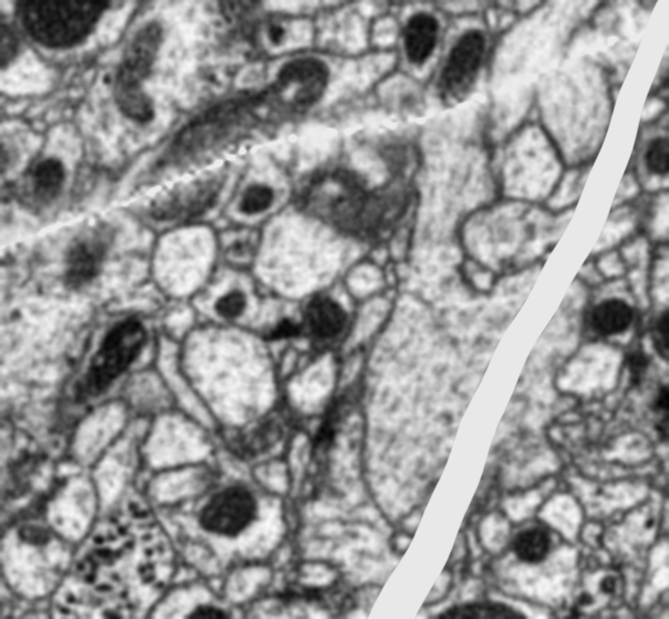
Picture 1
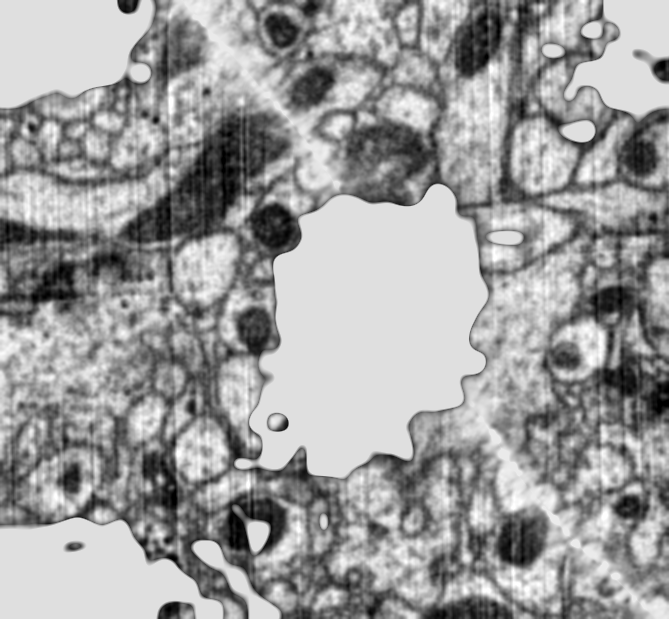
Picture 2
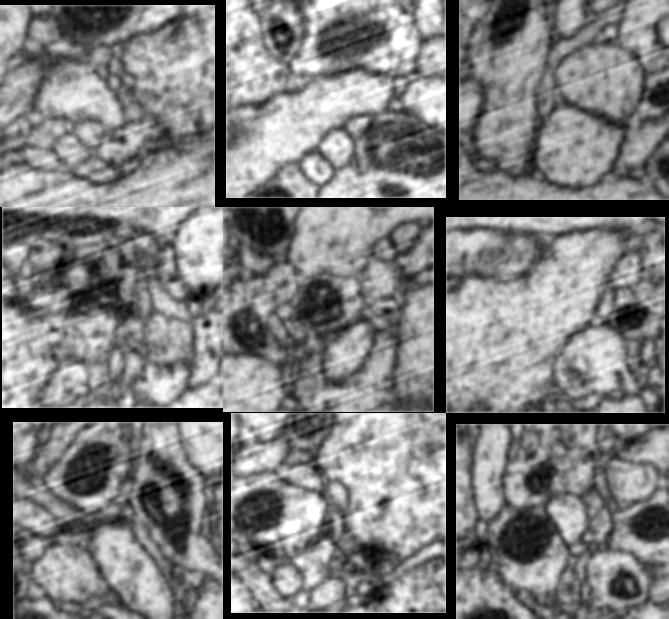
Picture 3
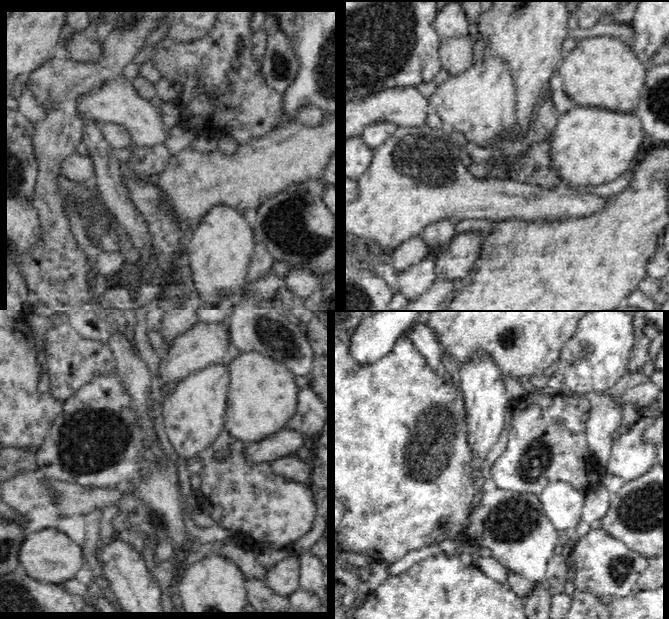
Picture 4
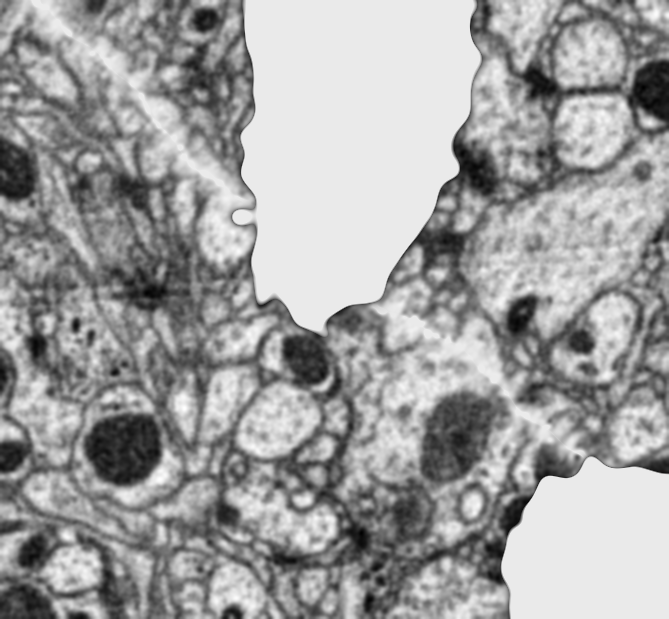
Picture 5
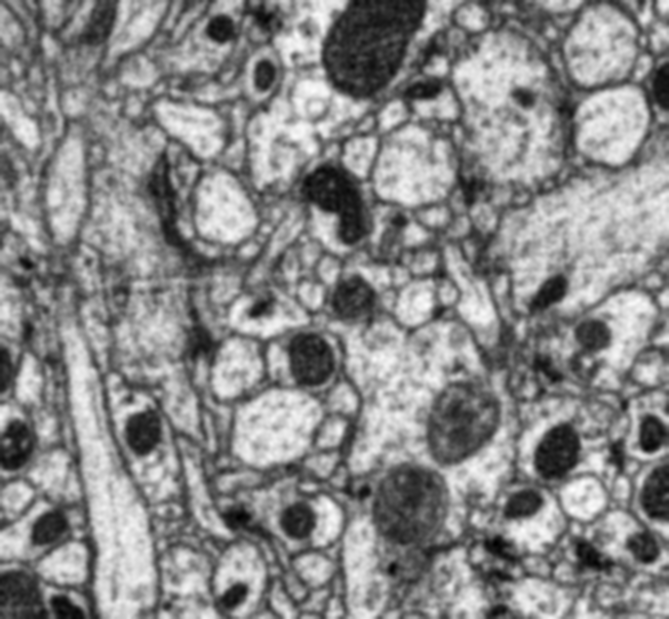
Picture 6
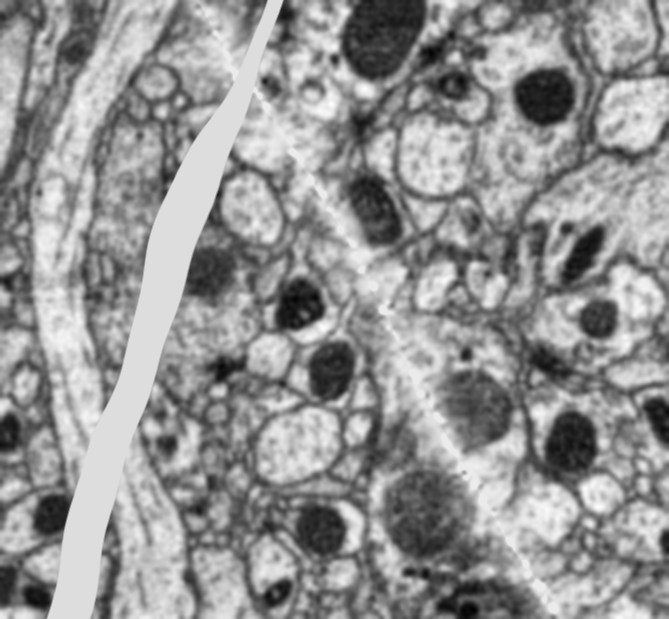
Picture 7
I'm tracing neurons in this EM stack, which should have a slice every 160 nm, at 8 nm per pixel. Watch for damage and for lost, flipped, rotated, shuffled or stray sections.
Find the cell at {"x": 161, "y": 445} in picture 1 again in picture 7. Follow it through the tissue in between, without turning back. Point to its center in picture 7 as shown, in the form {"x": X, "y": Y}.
{"x": 271, "y": 355}

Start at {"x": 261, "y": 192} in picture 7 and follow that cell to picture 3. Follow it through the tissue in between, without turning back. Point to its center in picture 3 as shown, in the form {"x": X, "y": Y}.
{"x": 209, "y": 244}

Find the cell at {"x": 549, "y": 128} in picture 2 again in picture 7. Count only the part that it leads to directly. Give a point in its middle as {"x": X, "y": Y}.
{"x": 634, "y": 111}

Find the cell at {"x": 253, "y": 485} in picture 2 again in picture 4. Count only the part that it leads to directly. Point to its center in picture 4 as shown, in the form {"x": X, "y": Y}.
{"x": 285, "y": 443}

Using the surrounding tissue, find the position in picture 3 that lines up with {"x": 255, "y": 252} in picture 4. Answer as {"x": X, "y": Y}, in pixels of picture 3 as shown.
{"x": 236, "y": 239}

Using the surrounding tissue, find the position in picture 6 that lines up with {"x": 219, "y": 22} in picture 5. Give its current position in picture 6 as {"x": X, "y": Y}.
{"x": 225, "y": 28}

